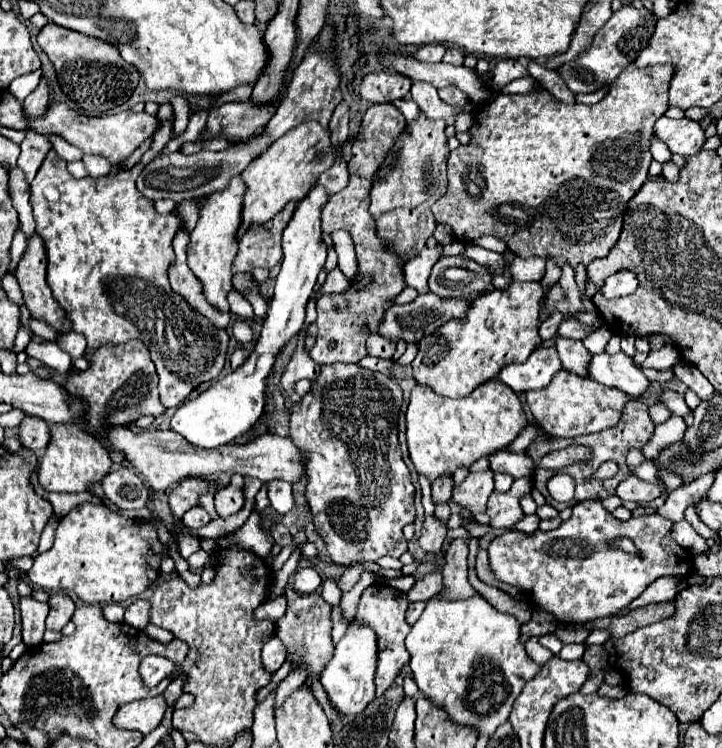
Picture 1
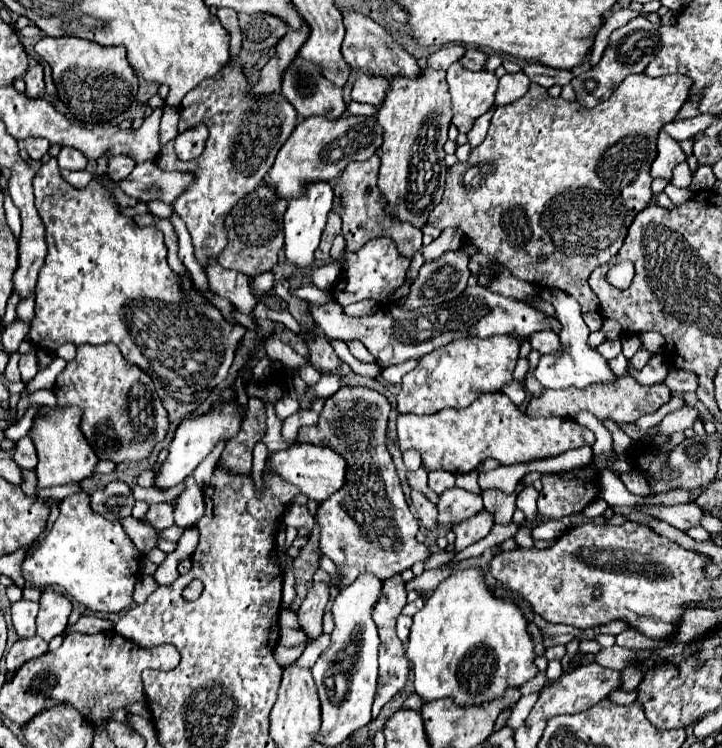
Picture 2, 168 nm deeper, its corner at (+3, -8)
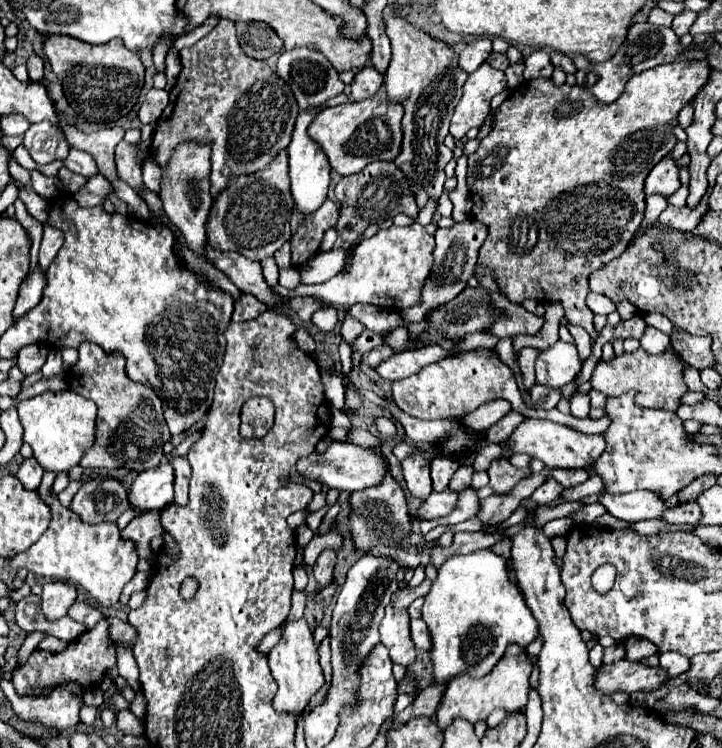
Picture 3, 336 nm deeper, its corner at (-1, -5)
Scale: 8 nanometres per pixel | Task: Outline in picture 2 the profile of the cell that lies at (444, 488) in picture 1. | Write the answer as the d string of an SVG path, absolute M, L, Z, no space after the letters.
M431 471L429 473L429 487L439 495L445 489L455 487L455 475L447 473L447 471Z

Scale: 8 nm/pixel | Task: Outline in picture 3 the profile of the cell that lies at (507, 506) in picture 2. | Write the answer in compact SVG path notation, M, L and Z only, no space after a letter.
M501 458L491 464L487 474L491 478L489 486L493 488L495 494L509 494L523 478L527 478L531 474L531 470L515 468L507 458Z

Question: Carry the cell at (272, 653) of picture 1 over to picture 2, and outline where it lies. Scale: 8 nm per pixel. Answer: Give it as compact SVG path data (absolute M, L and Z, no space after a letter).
M277 645L273 655L275 655L275 661L277 661L279 665L285 665L285 663L291 663L291 661L299 659L299 657L301 657L301 653L303 653L303 649L305 649L305 645L297 645L297 647Z

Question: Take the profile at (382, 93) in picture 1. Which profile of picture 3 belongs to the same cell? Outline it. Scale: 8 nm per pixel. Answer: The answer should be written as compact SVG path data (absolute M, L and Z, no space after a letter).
M365 66L355 74L355 80L351 84L351 98L355 102L373 98L381 86L383 86L383 76L373 66Z

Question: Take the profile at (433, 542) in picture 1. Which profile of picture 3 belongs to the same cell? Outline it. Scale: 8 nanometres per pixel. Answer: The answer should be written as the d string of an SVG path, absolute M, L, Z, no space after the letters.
M417 454L417 456L409 456L407 460L403 460L401 466L403 466L403 476L405 476L411 496L419 500L429 498L429 494L433 492L431 478L429 478L429 464Z

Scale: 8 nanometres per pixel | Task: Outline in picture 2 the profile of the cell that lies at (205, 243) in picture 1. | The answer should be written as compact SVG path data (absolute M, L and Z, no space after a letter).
M219 9L217 19L229 33L231 57L215 77L189 91L179 107L179 133L191 129L197 123L207 125L209 137L205 141L205 149L197 159L179 161L173 149L173 141L169 141L159 149L155 159L163 171L193 173L193 183L173 201L173 209L187 223L195 245L195 257L203 267L207 265L209 257L217 257L227 245L227 233L223 225L225 215L237 205L239 199L251 193L267 177L277 151L283 147L297 125L297 113L281 93L251 95L249 79L243 71L243 65L237 61L243 39L237 13L231 9Z

